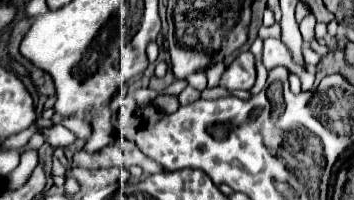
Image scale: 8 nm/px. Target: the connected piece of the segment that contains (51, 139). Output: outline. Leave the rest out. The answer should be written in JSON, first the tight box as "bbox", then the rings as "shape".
{"bbox":[45,126,75,148],"shape":[[[53,126],[53,128],[45,130],[45,136],[47,136],[47,142],[51,146],[65,148],[65,146],[69,146],[69,144],[75,142],[75,134],[69,128],[65,128],[65,126]]]}

